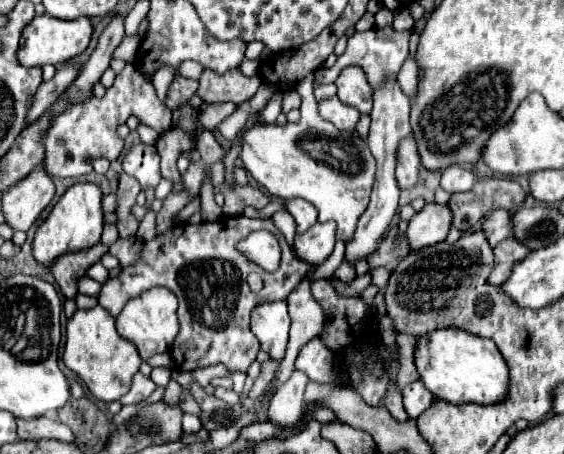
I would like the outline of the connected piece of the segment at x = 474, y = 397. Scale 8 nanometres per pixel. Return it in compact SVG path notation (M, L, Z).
M459 328L429 332L417 340L415 364L423 384L441 400L453 404L499 404L507 398L509 368L495 342L489 338L481 338Z

